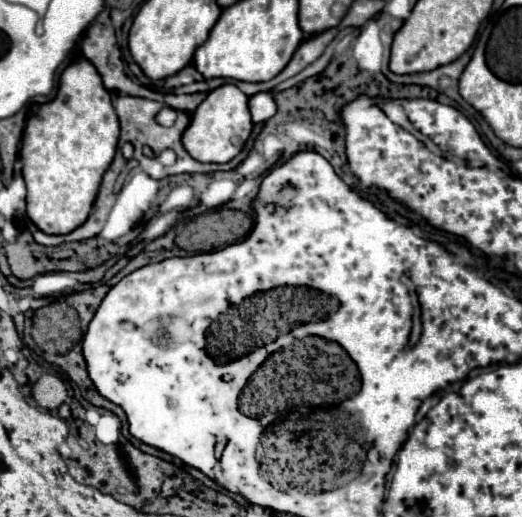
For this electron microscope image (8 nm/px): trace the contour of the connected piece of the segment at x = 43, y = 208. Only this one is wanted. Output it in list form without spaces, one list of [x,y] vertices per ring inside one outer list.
[[[88,59],[74,61],[62,71],[54,101],[38,107],[22,137],[22,177],[28,187],[26,213],[40,231],[64,235],[88,219],[102,175],[116,155],[118,135],[118,117],[100,73]]]

